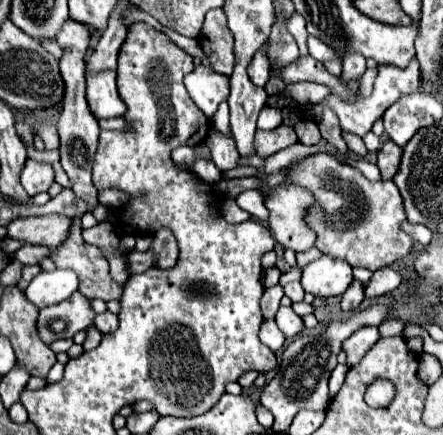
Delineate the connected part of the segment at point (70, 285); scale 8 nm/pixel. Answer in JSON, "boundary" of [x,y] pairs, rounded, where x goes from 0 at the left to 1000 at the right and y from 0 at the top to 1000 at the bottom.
{"boundary":[[[122,618],[122,623],[95,623],[86,628],[63,664],[59,683],[81,701],[81,706],[104,706],[135,697],[153,687],[167,669],[176,669],[176,632],[158,618]]]}

